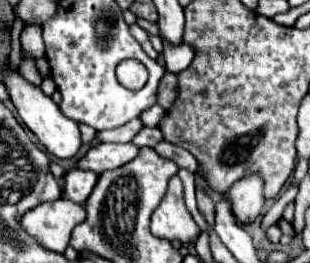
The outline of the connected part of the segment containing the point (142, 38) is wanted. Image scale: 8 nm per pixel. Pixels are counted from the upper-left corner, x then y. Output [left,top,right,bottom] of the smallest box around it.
[131,24,157,60]

